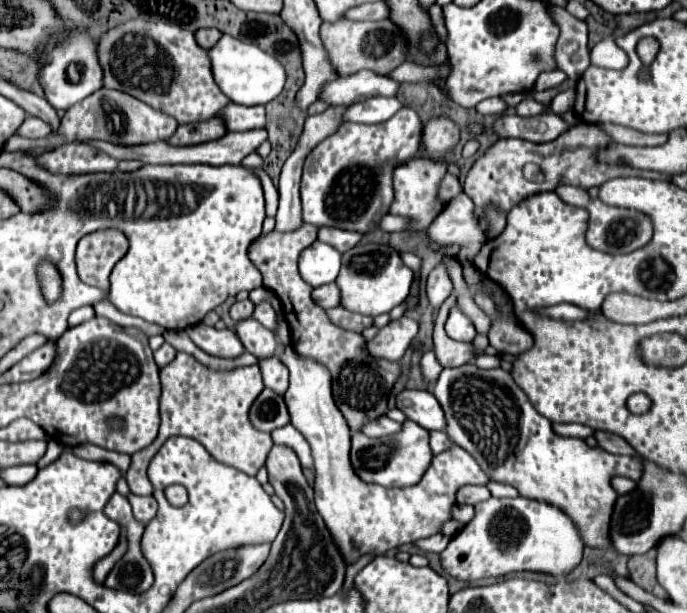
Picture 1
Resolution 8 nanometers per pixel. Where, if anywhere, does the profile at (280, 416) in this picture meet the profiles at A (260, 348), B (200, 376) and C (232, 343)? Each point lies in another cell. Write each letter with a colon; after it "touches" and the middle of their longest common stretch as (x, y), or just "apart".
A: apart
B: touches (250, 418)
C: apart

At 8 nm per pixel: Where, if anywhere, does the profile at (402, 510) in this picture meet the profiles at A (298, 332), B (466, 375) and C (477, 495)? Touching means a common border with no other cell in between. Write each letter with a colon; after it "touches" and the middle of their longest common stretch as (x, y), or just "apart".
A: touches (330, 384)
B: touches (473, 458)
C: touches (467, 484)

